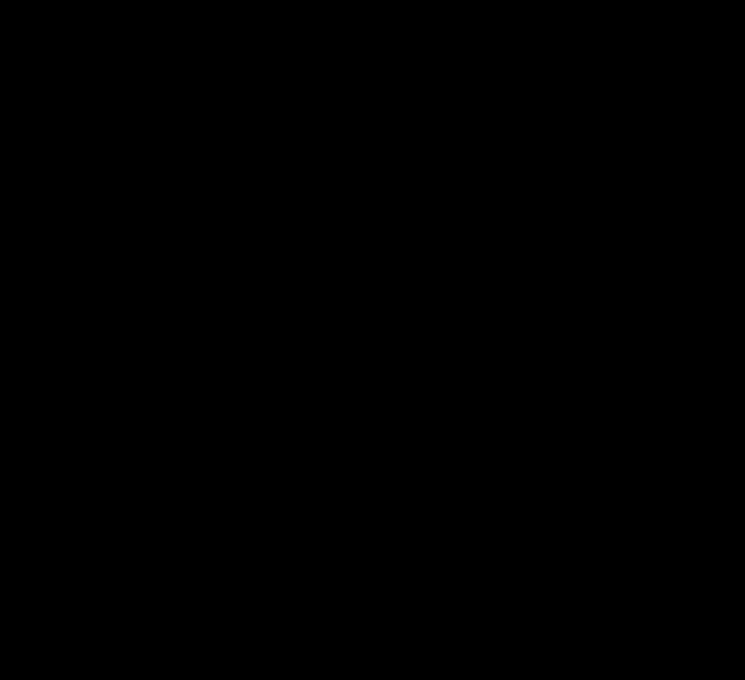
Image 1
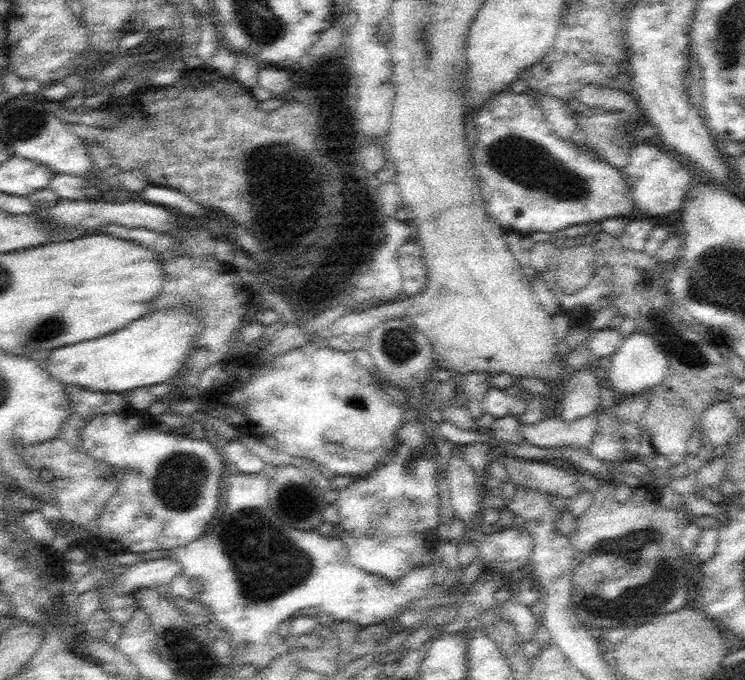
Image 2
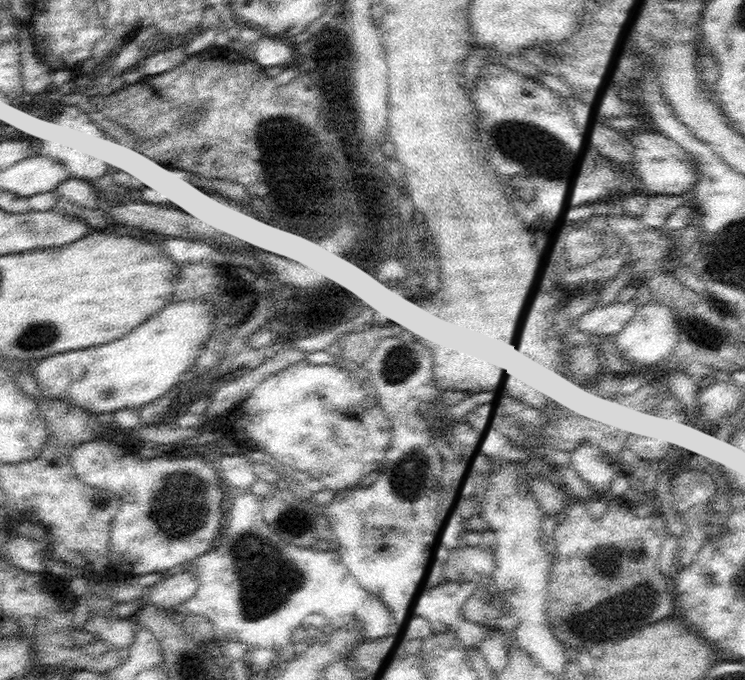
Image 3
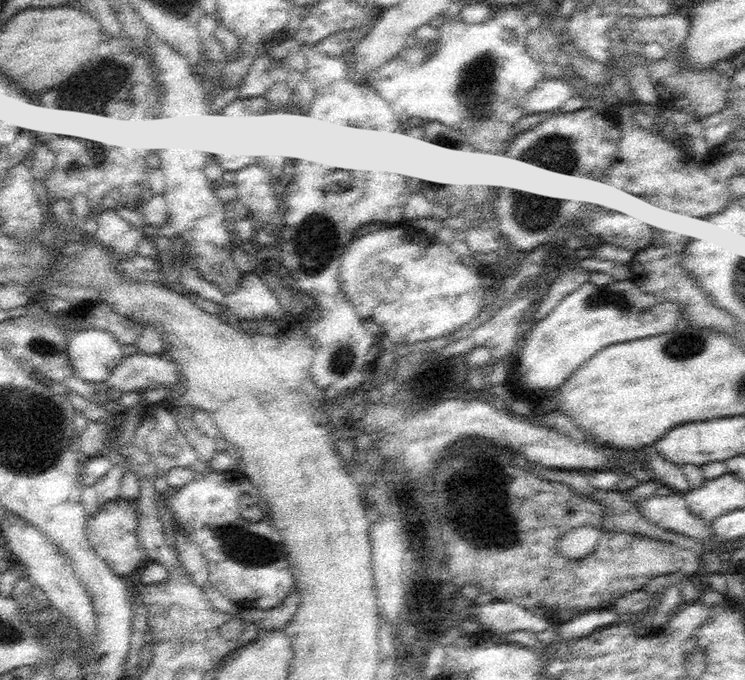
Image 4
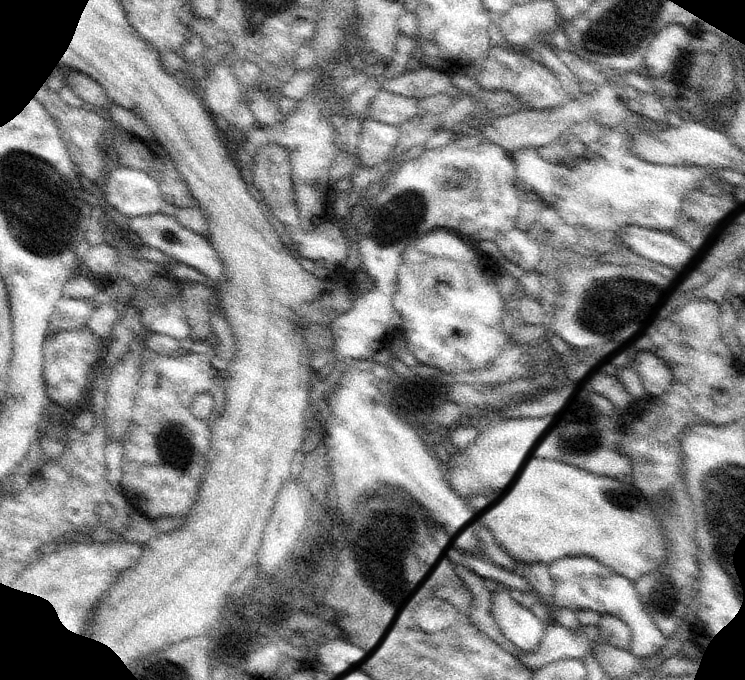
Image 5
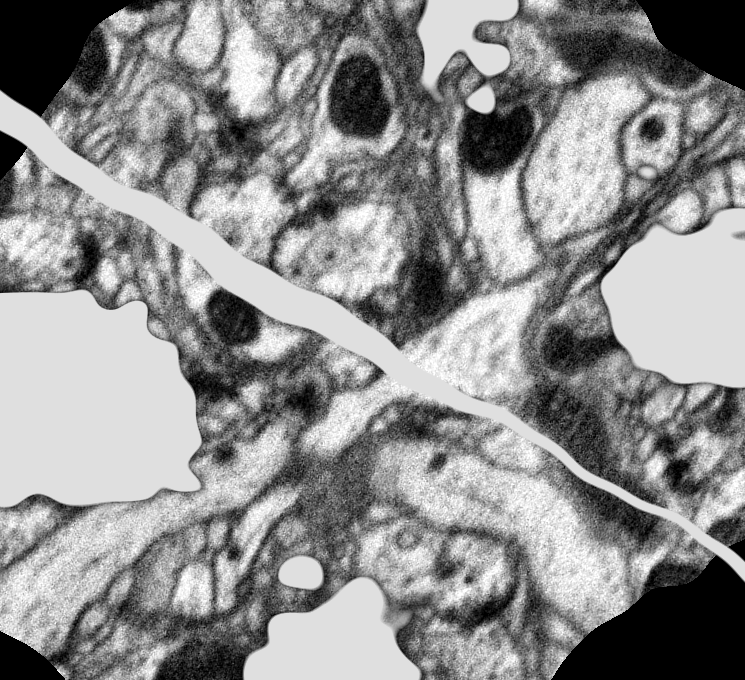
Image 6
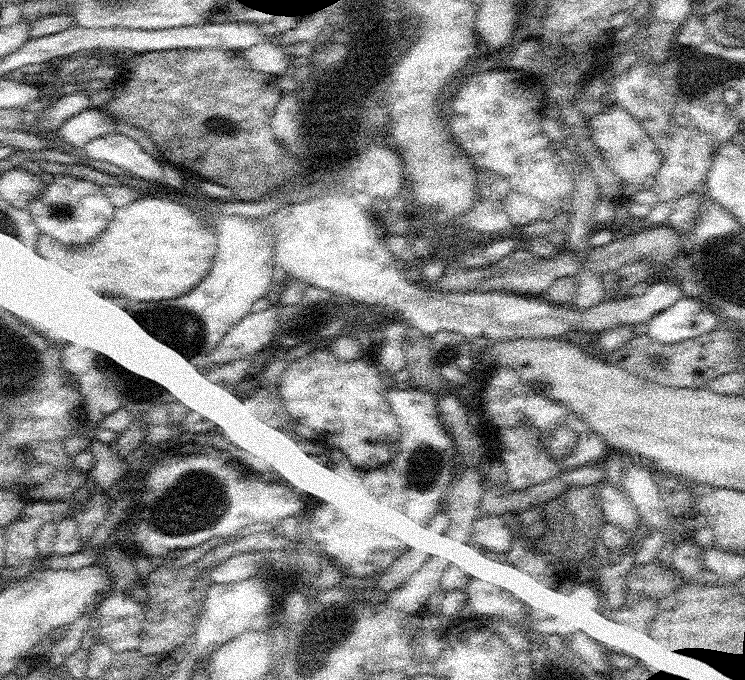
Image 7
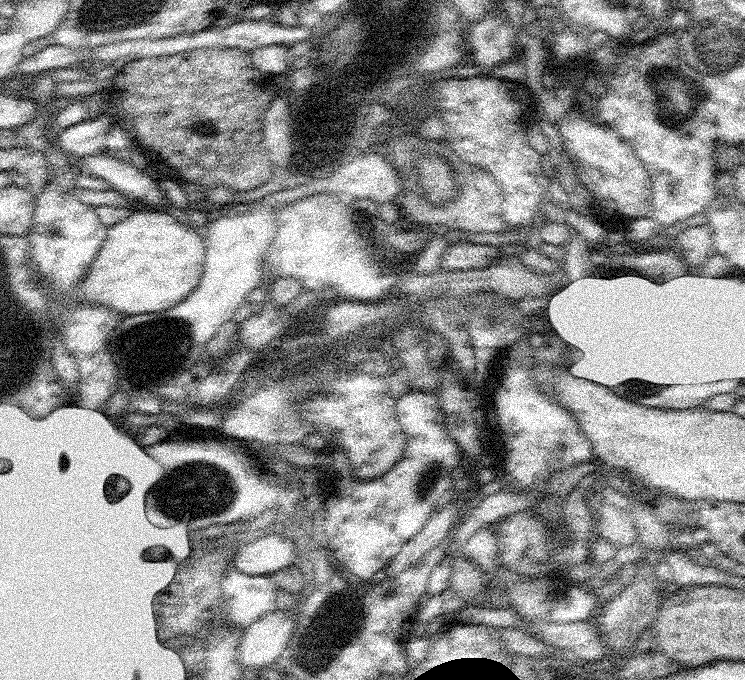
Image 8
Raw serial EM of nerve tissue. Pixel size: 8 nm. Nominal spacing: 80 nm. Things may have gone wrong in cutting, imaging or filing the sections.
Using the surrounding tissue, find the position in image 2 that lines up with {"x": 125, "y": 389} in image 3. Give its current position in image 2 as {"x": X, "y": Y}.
{"x": 141, "y": 372}

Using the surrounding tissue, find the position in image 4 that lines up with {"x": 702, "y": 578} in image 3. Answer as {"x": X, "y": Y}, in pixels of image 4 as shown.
{"x": 7, "y": 149}

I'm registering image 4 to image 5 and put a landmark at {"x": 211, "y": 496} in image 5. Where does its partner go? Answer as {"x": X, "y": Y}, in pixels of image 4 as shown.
{"x": 310, "y": 566}

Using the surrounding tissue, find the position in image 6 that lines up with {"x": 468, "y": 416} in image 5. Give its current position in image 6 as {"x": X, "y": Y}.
{"x": 458, "y": 241}

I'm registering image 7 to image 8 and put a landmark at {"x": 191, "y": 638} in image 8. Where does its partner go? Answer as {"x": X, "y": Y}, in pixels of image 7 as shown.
{"x": 170, "y": 652}

